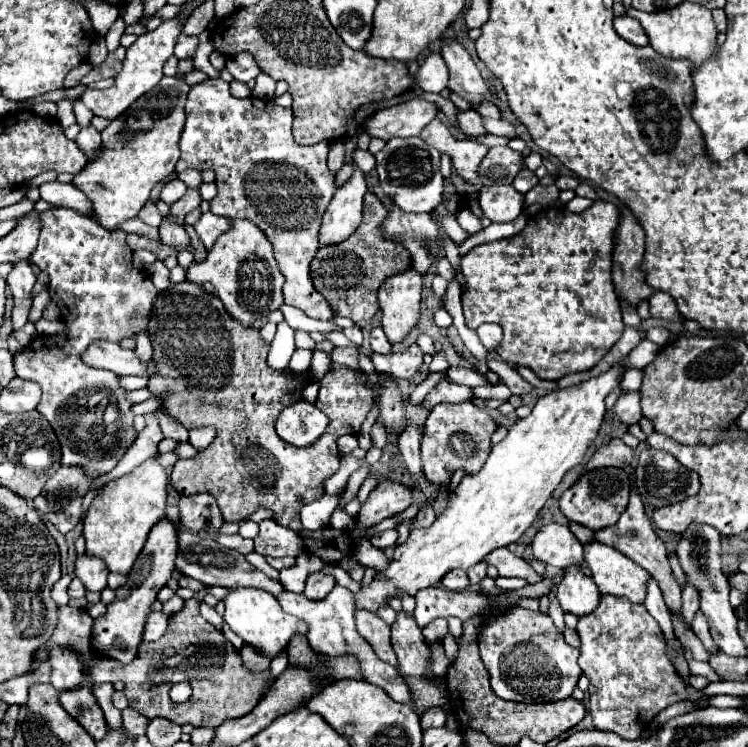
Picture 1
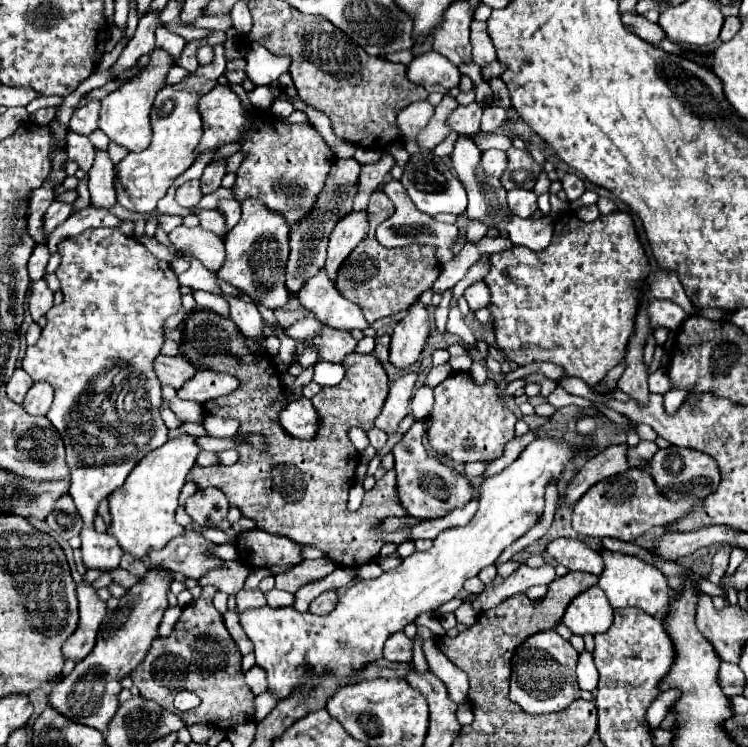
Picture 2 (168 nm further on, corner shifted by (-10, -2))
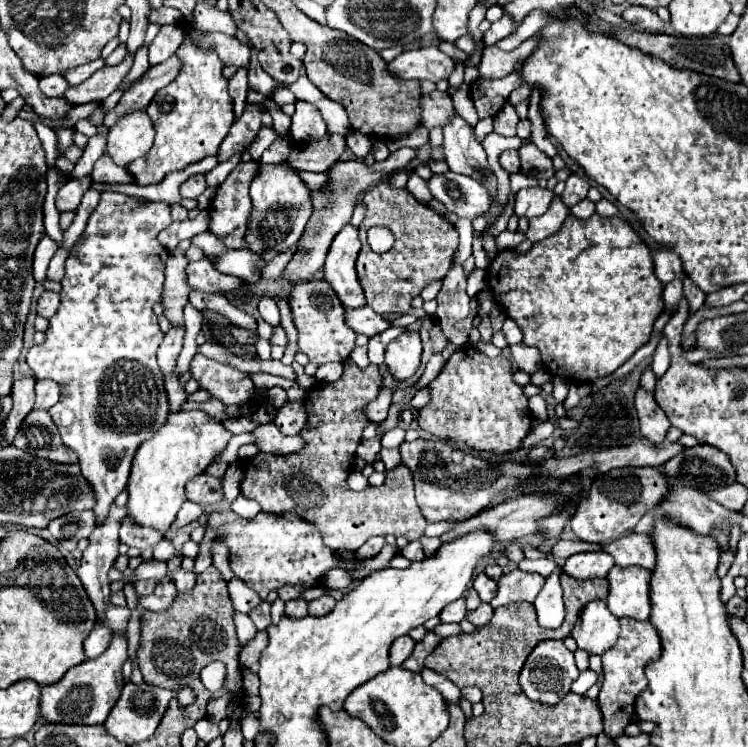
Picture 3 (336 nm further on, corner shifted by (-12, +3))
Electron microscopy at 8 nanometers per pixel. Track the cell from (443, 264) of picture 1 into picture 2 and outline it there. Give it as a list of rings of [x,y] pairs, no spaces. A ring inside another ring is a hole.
[[[476,282],[472,284],[466,292],[464,292],[468,304],[470,304],[470,310],[472,312],[478,312],[480,308],[486,308],[490,304],[490,290],[484,282]]]

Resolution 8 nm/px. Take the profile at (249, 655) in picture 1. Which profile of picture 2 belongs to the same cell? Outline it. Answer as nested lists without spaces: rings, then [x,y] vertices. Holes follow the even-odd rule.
[[[250,672],[246,676],[246,682],[248,682],[248,686],[250,686],[250,690],[254,694],[266,692],[266,676],[264,676],[264,672]]]

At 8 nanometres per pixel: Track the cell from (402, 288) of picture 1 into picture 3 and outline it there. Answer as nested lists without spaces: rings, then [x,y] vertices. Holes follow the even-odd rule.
[[[406,331],[386,347],[386,365],[398,379],[406,379],[420,367],[422,343],[418,331]]]

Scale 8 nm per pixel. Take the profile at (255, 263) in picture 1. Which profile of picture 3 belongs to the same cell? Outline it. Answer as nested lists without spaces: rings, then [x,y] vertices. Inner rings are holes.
[[[288,163],[260,165],[260,175],[254,177],[254,181],[250,185],[252,215],[248,221],[246,243],[248,243],[250,251],[264,255],[266,265],[274,257],[278,257],[286,249],[290,249],[300,239],[304,225],[308,221],[308,215],[312,213],[308,193],[310,193],[310,189],[304,187],[302,179],[296,175],[296,171]]]

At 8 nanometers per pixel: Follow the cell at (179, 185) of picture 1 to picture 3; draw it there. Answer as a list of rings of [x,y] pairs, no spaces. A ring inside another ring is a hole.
[[[192,175],[188,177],[182,187],[180,187],[180,195],[186,199],[198,199],[200,193],[206,189],[206,179],[204,175]]]

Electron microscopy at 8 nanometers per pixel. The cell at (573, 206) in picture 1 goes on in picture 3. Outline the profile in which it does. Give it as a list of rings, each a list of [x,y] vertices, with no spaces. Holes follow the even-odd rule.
[[[582,199],[582,201],[580,201],[576,207],[572,207],[570,211],[572,211],[572,215],[576,215],[578,219],[588,219],[588,217],[592,217],[592,215],[596,213],[594,203],[592,203],[590,199]]]

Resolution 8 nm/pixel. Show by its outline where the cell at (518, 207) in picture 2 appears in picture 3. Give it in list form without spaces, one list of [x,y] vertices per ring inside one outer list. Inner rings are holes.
[[[528,187],[528,189],[520,189],[516,193],[516,205],[514,205],[514,213],[518,217],[538,217],[542,213],[548,211],[550,201],[552,201],[554,193],[550,189],[540,189],[540,187]]]

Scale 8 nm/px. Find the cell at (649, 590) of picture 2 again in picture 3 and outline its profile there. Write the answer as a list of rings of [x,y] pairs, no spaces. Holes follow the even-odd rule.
[[[616,565],[608,573],[608,599],[606,605],[616,617],[632,617],[632,619],[648,619],[650,617],[650,571],[644,571],[642,567],[624,567],[618,569]]]

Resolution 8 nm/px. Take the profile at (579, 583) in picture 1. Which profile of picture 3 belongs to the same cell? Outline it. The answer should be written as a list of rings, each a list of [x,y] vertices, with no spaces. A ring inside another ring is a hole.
[[[600,599],[582,609],[580,619],[572,629],[572,637],[576,639],[578,647],[596,655],[602,655],[606,649],[610,649],[616,643],[618,633],[620,623],[616,615],[612,615],[606,603]]]

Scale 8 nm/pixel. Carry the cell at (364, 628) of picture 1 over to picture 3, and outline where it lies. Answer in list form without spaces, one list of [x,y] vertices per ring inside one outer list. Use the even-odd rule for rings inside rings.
[[[404,635],[400,639],[396,639],[396,643],[392,643],[390,647],[390,665],[400,665],[414,649],[414,639],[410,635]]]

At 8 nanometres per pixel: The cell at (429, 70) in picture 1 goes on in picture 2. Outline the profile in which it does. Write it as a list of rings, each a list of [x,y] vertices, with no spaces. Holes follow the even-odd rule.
[[[434,50],[416,56],[408,64],[406,76],[410,82],[424,86],[428,92],[440,94],[446,94],[460,82],[460,70]]]

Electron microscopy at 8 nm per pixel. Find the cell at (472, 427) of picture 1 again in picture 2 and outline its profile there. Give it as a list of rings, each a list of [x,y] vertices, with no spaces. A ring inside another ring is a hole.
[[[454,372],[448,376],[442,384],[434,388],[434,410],[428,416],[430,420],[426,422],[426,432],[430,438],[430,444],[434,450],[446,454],[454,464],[466,464],[466,462],[478,462],[478,460],[496,460],[504,454],[506,442],[514,438],[514,424],[516,424],[516,414],[504,404],[504,398],[498,390],[498,382],[488,378],[484,384],[476,384],[468,372]]]

